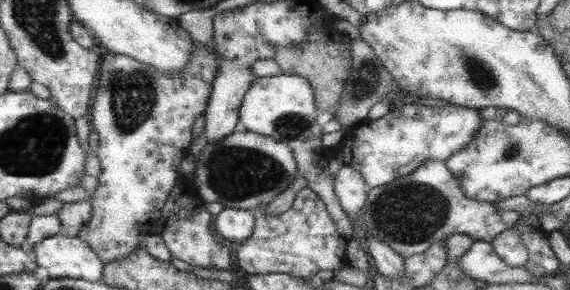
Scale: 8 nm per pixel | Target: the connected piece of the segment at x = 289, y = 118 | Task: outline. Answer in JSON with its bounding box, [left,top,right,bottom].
[237,73,351,239]

